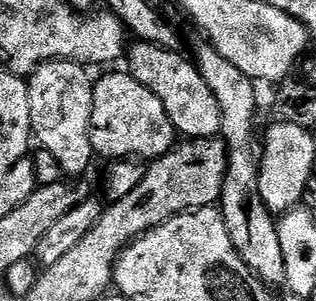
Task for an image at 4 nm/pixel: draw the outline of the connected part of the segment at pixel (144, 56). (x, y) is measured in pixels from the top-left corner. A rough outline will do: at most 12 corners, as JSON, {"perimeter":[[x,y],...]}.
{"perimeter":[[128,46],[182,138],[216,137],[219,103],[184,52]]}

